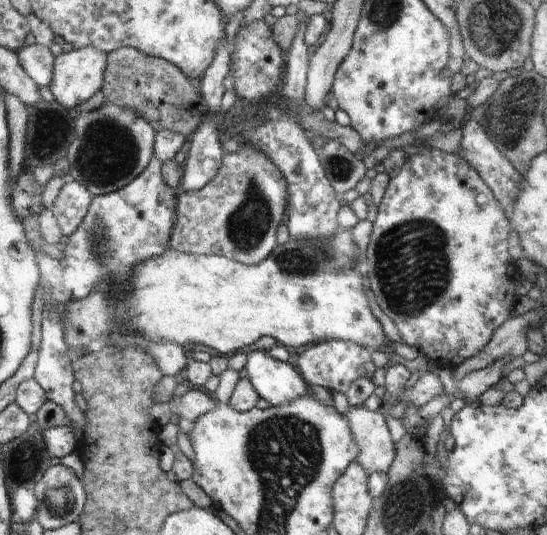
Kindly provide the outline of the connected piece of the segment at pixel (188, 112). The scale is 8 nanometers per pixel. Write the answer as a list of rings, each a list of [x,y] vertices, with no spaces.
[[[130,47],[110,53],[103,92],[112,104],[134,108],[134,112],[148,120],[153,128],[170,130],[186,138],[198,130],[198,124],[206,114],[200,92],[178,66]]]

